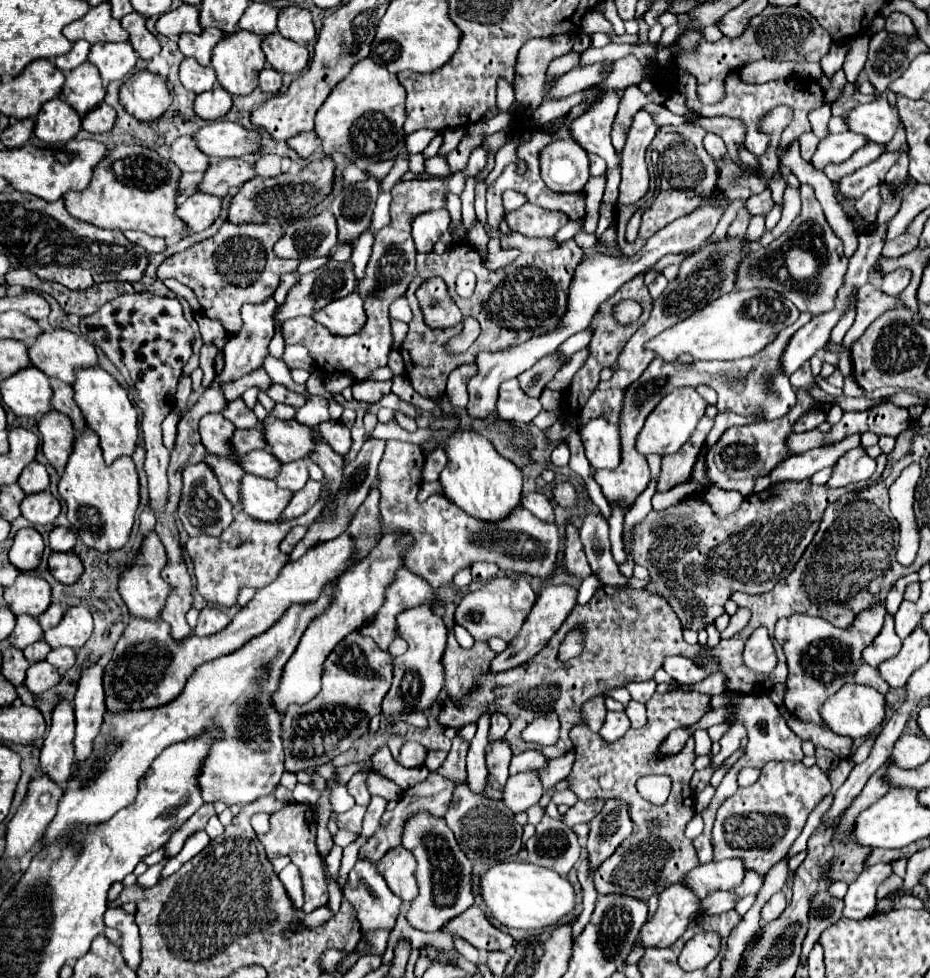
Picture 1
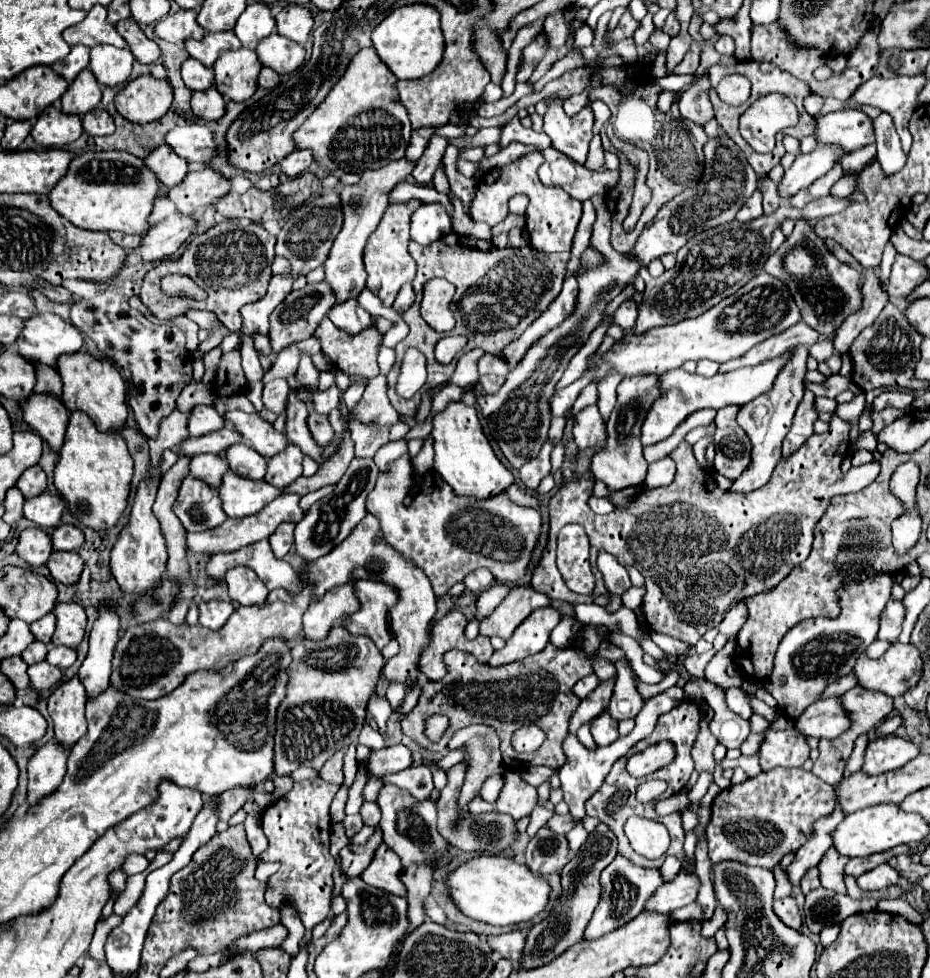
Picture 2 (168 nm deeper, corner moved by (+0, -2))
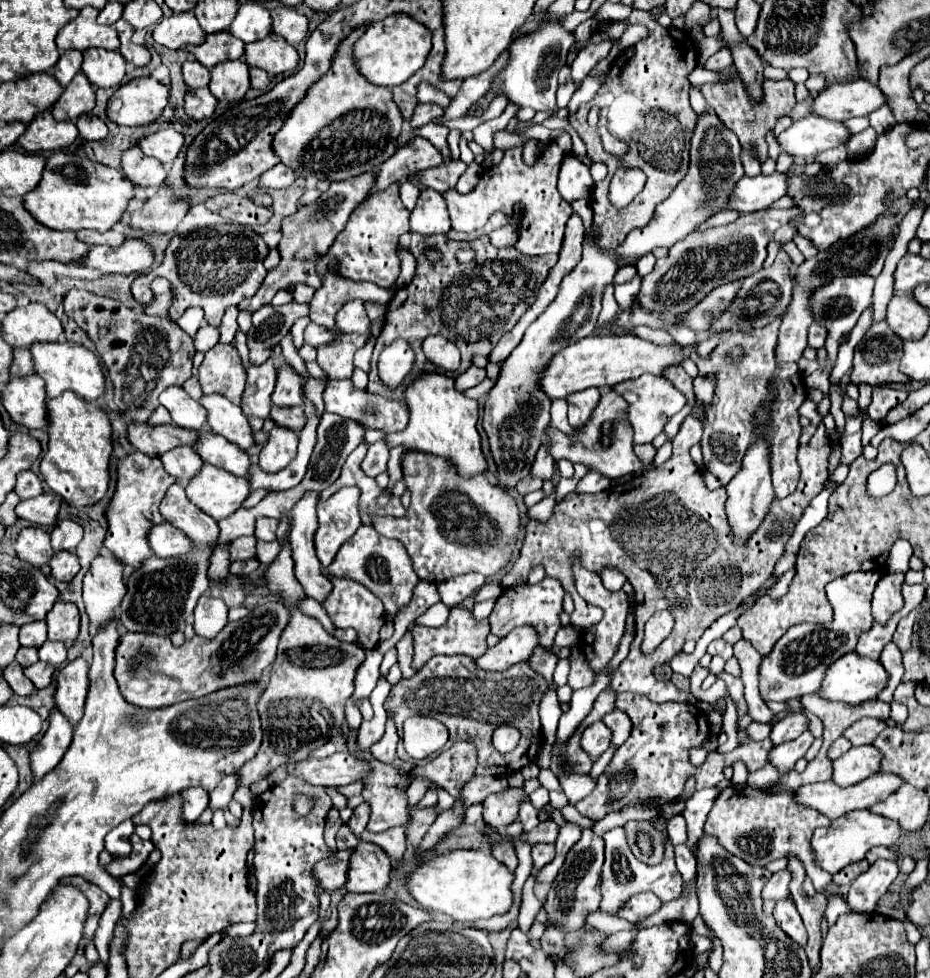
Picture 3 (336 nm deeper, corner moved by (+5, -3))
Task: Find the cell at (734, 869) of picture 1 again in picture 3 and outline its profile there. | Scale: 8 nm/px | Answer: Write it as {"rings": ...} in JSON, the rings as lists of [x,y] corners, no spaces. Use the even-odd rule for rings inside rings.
{"rings":[[[651,891],[649,893],[637,893],[629,899],[629,903],[625,903],[625,907],[621,909],[621,919],[627,919],[631,923],[639,923],[643,921],[645,917],[653,915],[659,911],[661,907],[661,899],[657,895],[653,895]]]}

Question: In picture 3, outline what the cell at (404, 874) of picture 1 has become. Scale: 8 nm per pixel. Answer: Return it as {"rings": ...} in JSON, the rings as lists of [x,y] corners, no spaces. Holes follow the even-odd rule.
{"rings":[[[359,841],[347,871],[345,889],[353,893],[375,893],[389,885],[391,859],[375,843]]]}

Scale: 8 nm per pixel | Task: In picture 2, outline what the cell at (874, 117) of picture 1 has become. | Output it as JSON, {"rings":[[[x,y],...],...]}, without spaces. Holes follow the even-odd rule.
{"rings":[[[844,108],[816,118],[816,140],[820,146],[836,146],[846,152],[874,144],[874,126],[862,110]]]}

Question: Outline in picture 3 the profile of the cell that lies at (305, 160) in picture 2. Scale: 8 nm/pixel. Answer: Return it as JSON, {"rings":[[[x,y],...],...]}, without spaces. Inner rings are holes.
{"rings":[[[277,163],[273,169],[265,171],[265,175],[261,175],[259,185],[267,187],[267,189],[281,189],[281,187],[289,187],[295,181],[295,171],[283,163]]]}

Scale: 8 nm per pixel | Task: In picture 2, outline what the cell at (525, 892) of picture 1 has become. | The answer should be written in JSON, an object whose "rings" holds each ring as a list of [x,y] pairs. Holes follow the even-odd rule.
{"rings":[[[496,854],[474,856],[458,868],[450,870],[446,874],[446,888],[448,896],[464,916],[494,926],[510,926],[532,920],[544,910],[550,894],[550,886],[542,876],[532,874],[524,864],[512,858]]]}

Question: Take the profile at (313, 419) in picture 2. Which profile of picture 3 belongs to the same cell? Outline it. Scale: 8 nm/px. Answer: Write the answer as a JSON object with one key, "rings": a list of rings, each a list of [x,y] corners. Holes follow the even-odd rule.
{"rings":[[[273,407],[271,411],[271,417],[277,425],[285,427],[285,429],[291,429],[291,431],[301,431],[307,423],[305,419],[305,413],[303,413],[303,407]]]}

